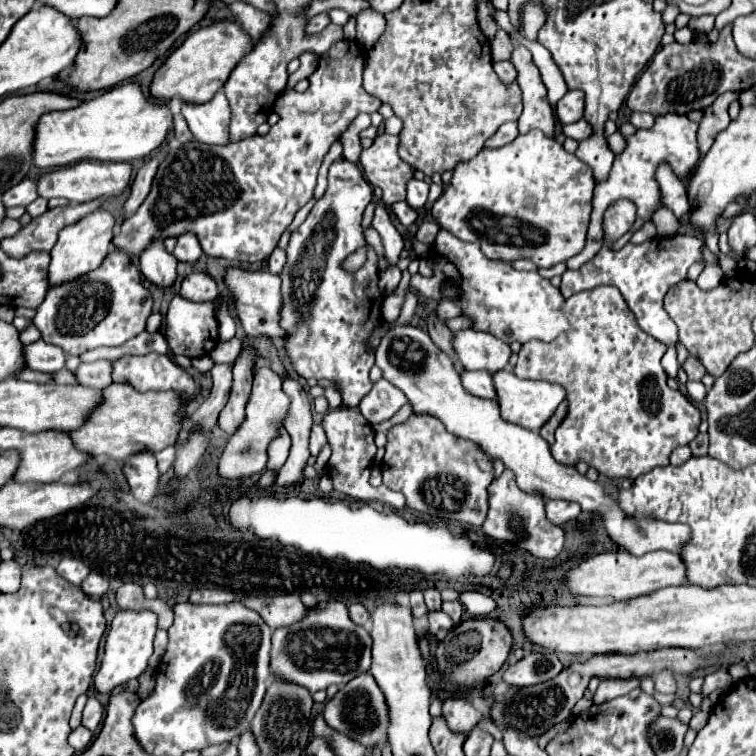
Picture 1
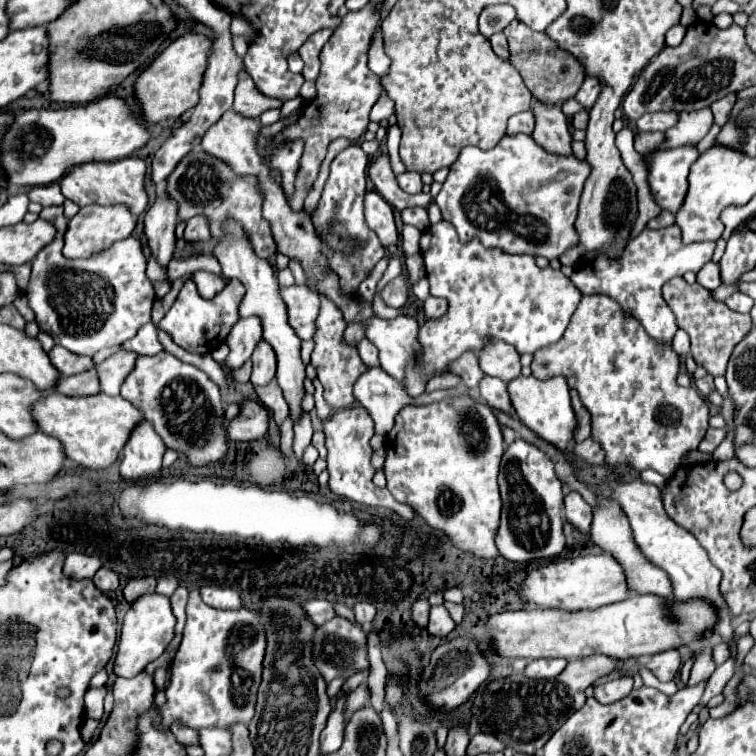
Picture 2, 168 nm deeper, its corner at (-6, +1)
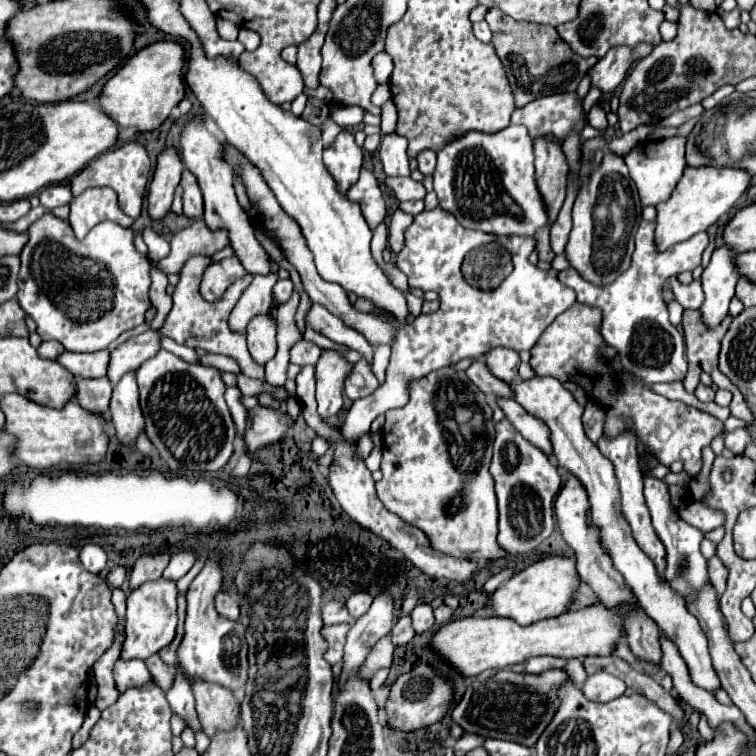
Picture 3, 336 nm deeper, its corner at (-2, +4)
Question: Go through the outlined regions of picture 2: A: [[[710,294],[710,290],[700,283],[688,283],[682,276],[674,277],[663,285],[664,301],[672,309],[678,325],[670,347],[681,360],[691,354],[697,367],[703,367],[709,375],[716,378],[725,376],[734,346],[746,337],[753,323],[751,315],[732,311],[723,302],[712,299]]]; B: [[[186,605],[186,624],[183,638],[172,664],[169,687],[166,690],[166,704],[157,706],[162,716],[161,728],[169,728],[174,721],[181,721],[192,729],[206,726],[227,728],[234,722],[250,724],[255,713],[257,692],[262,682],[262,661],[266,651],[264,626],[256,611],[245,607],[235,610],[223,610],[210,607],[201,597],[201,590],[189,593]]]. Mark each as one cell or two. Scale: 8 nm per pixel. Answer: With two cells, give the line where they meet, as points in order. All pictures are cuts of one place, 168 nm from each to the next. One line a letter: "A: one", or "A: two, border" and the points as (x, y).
A: two, border (678, 328), (681, 328), (688, 335), (689, 353)
B: one

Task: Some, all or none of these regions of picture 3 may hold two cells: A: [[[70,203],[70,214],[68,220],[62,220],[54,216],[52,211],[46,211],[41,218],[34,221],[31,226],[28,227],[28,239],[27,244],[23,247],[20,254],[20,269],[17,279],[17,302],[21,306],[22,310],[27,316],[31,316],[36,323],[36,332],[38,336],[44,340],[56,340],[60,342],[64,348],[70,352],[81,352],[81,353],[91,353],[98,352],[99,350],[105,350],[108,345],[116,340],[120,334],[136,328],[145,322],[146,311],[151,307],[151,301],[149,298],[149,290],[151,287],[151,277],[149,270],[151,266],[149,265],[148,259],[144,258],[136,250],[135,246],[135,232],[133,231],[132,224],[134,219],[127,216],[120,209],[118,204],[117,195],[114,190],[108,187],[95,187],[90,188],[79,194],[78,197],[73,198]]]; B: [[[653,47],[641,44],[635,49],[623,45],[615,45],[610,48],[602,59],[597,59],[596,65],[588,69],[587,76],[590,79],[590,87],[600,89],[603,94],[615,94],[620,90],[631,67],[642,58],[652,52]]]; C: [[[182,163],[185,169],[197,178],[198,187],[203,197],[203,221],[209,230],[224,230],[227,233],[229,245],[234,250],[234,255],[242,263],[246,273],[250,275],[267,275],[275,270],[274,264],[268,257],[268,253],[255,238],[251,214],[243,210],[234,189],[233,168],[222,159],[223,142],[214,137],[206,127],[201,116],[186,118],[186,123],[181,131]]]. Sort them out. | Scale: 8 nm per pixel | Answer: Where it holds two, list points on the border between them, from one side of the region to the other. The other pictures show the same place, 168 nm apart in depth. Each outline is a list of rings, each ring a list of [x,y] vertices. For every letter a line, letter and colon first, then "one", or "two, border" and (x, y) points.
A: two, border (67, 221), (77, 239), (83, 238), (105, 220), (116, 221), (124, 227), (130, 227)
B: one
C: one

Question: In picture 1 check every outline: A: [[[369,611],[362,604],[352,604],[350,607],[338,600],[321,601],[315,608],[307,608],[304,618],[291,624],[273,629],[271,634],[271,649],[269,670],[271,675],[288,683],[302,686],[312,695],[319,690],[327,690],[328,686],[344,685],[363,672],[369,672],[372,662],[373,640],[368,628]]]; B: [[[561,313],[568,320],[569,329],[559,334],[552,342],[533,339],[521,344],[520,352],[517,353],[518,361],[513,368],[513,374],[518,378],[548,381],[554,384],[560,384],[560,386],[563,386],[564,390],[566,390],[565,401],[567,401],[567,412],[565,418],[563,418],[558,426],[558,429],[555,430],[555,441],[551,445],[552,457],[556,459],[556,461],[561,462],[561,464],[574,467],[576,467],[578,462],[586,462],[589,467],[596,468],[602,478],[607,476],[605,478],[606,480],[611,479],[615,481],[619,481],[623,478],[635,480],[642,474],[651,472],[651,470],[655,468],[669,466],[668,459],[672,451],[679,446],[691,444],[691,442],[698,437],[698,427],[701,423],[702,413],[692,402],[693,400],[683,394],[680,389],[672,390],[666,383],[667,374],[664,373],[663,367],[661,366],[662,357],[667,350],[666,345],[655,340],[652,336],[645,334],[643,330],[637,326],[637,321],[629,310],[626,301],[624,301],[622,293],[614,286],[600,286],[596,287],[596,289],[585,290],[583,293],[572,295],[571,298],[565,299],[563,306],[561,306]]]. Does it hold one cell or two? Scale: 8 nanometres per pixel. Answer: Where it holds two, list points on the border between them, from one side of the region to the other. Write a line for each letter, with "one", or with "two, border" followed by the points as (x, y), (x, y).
A: two, border (349, 607), (348, 616), (355, 623), (365, 627)
B: one

